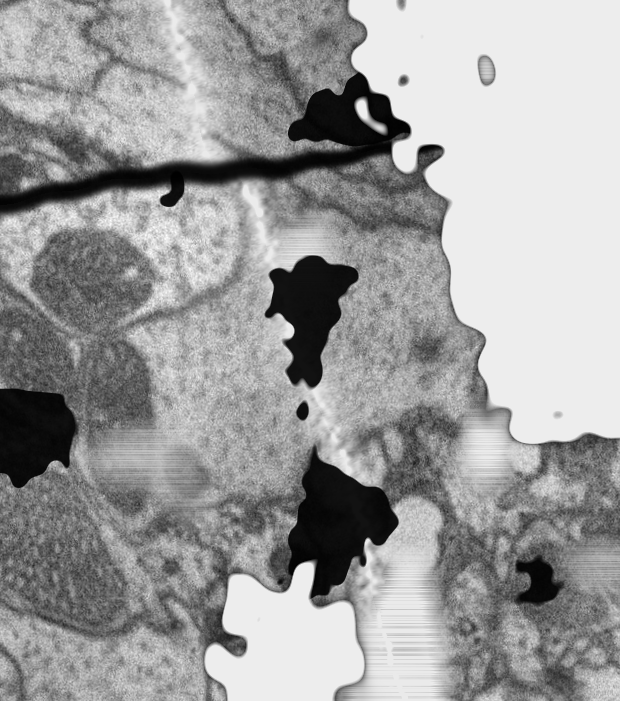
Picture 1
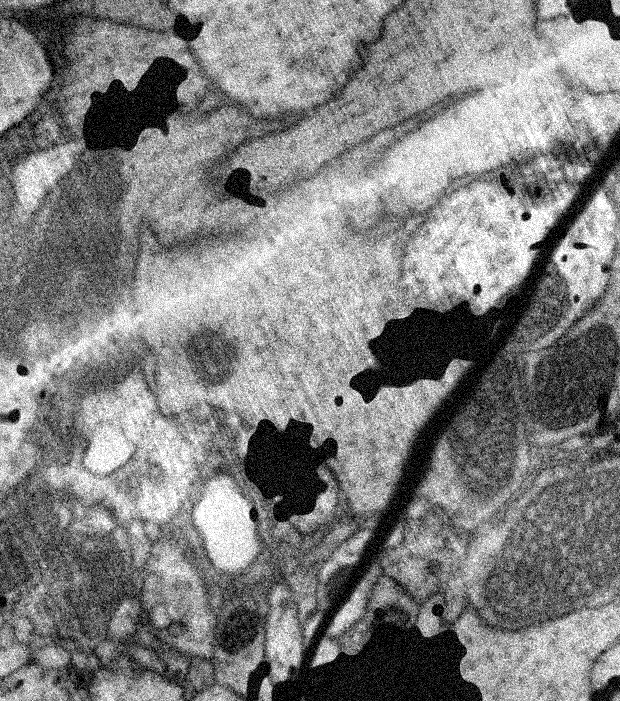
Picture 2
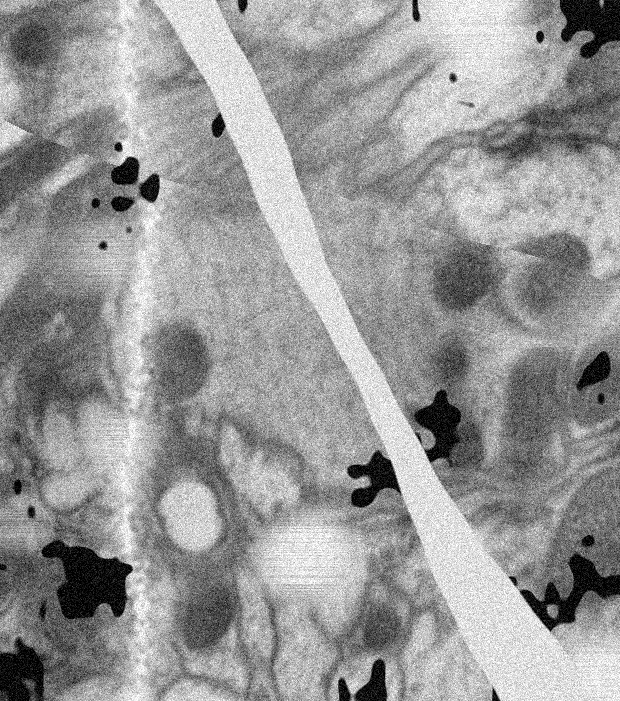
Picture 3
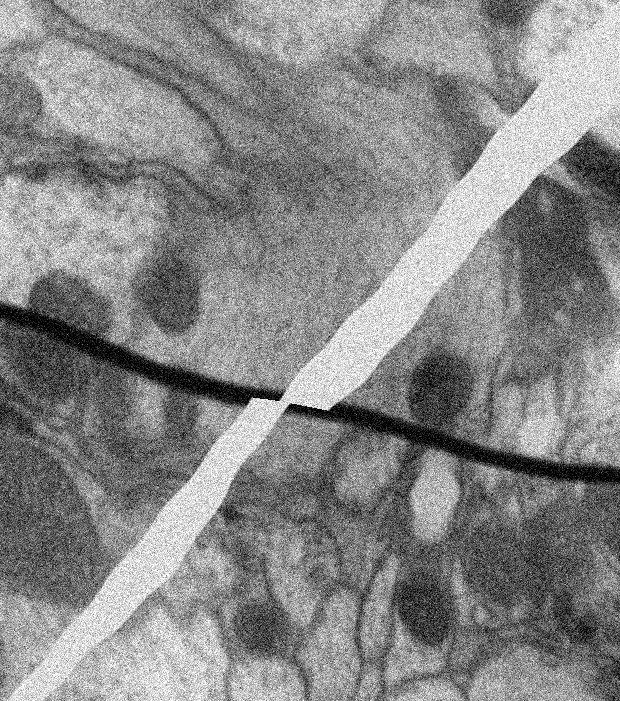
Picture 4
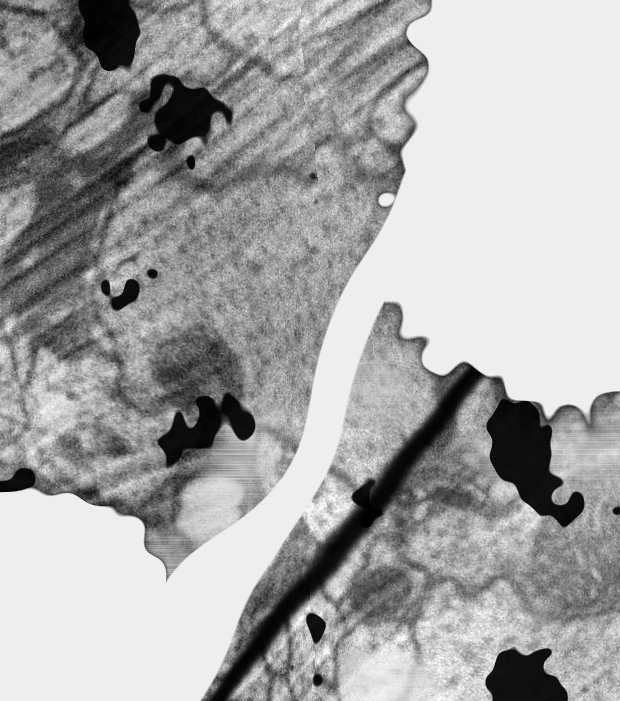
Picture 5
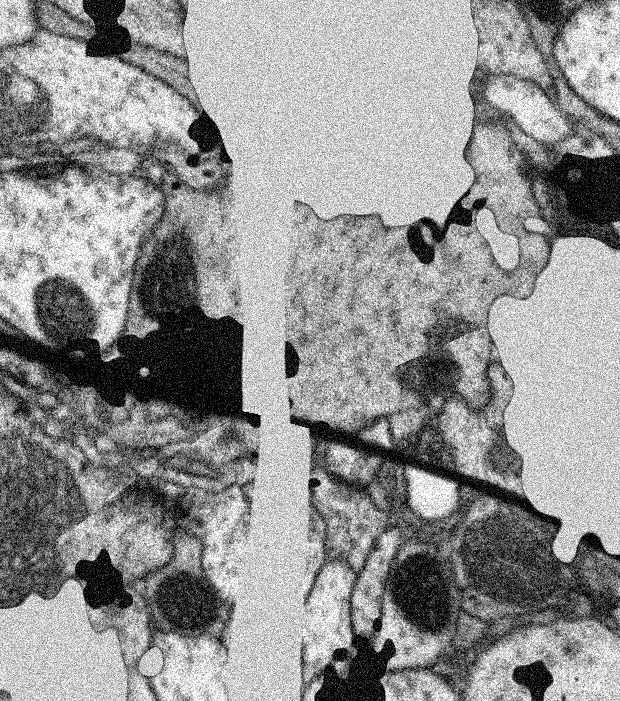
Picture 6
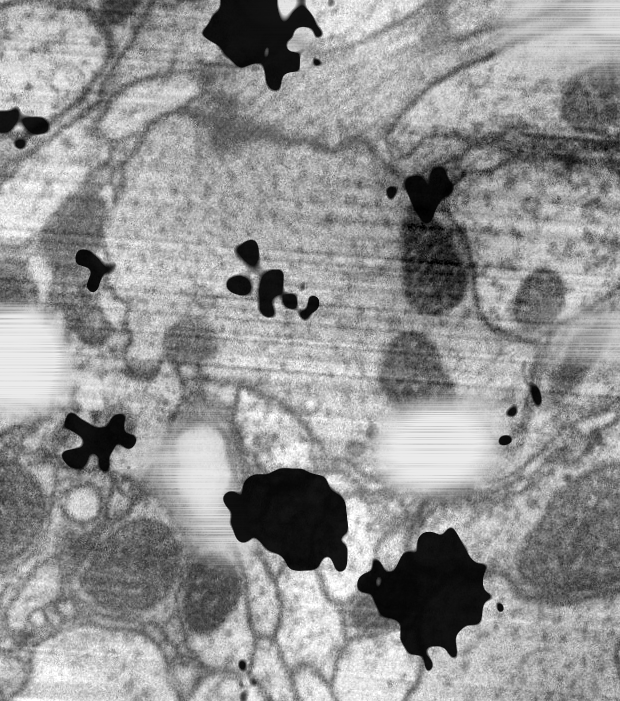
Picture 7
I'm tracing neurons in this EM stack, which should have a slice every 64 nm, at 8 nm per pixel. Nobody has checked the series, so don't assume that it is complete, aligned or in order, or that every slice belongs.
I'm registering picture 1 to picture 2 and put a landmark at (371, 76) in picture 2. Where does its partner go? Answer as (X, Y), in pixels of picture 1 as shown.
(265, 91)

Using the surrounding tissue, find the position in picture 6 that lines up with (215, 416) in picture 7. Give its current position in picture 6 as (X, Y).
(410, 441)

